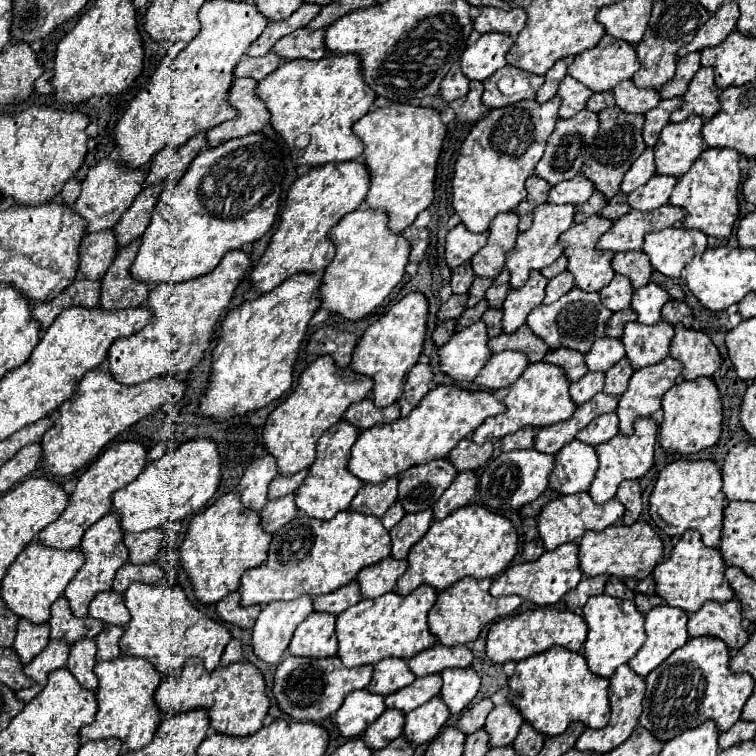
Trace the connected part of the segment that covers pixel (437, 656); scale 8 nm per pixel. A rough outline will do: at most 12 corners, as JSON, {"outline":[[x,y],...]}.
{"outline":[[436,643],[408,661],[416,677],[442,673],[448,667],[470,667],[468,647]]}

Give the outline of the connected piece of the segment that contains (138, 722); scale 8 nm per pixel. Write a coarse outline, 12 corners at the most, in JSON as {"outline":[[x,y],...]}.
{"outline":[[140,657],[96,663],[98,713],[80,729],[146,747],[162,721],[164,679]]}

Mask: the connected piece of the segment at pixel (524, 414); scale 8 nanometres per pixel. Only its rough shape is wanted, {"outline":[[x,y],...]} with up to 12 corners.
{"outline":[[530,363],[508,387],[506,411],[472,435],[476,445],[566,421],[576,405],[564,371]]}

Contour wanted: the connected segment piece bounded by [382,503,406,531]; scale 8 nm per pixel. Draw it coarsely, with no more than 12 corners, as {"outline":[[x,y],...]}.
{"outline":[[394,503],[382,517],[382,525],[390,531],[406,511]]}

